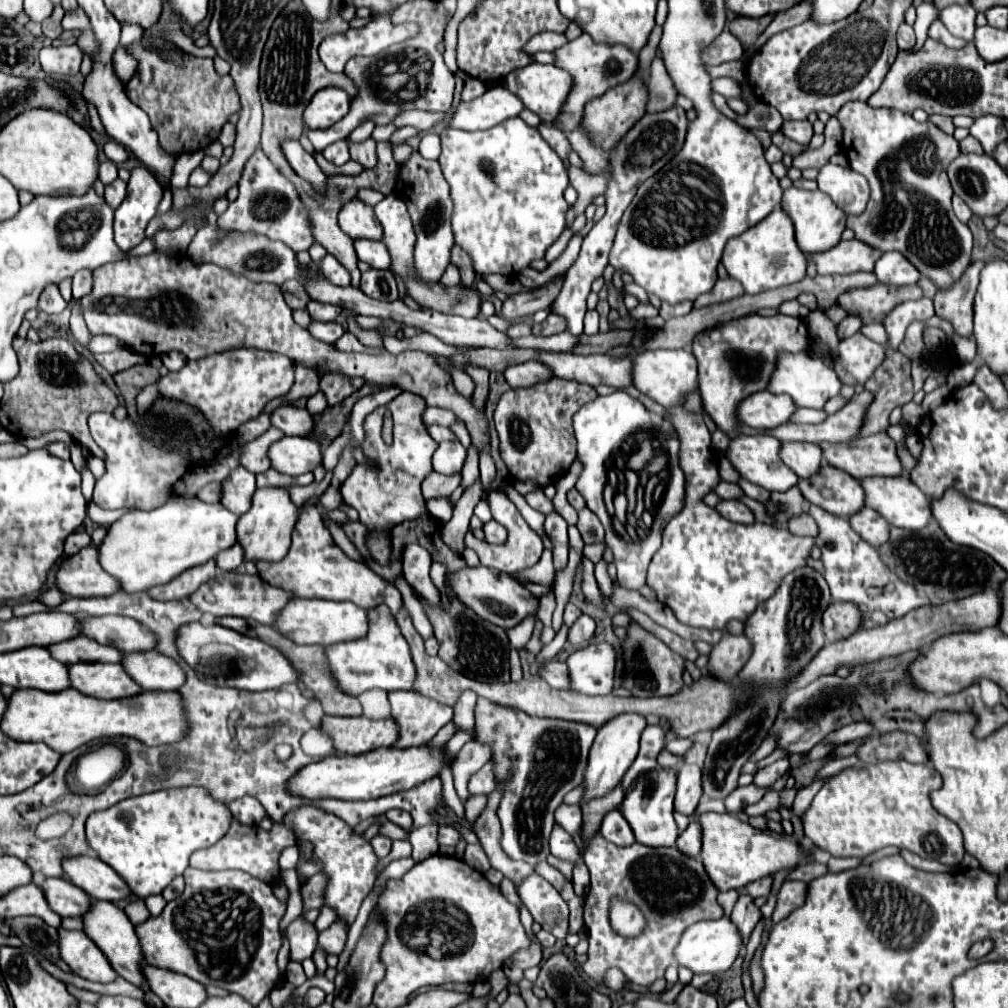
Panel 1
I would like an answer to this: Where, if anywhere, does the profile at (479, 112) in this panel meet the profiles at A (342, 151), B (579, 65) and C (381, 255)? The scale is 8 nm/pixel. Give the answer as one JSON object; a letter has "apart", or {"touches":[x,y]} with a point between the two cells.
{"A":"apart","B":"apart","C":"apart"}

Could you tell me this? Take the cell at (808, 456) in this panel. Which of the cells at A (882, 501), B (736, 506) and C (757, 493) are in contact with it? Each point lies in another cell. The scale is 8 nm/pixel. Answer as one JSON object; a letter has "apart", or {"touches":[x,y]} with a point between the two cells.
{"A":"apart","B":"apart","C":"apart"}

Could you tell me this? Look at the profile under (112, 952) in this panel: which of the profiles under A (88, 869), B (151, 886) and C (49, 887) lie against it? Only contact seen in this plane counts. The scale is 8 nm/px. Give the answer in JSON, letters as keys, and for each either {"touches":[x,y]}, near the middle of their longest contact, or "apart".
{"A":{"touches":[103,900]},"B":"apart","C":{"touches":[87,909]}}

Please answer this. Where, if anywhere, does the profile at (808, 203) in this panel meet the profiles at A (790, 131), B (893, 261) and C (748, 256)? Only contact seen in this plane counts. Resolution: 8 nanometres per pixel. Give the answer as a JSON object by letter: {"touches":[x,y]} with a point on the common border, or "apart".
{"A":"apart","B":"apart","C":{"touches":[793,229]}}

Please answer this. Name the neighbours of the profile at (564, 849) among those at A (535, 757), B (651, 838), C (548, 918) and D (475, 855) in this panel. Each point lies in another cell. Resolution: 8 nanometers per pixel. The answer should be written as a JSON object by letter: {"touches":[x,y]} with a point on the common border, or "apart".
{"A":{"touches":[549,837]},"B":"apart","C":"apart","D":"apart"}

